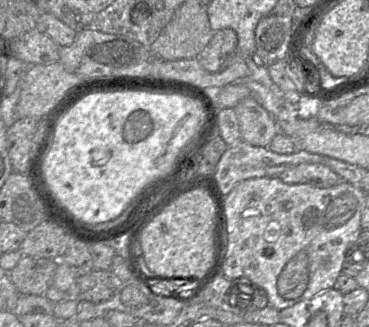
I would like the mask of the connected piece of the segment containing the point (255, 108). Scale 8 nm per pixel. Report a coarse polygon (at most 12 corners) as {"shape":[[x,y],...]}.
{"shape":[[251,96],[234,111],[241,140],[268,147],[274,118]]}

